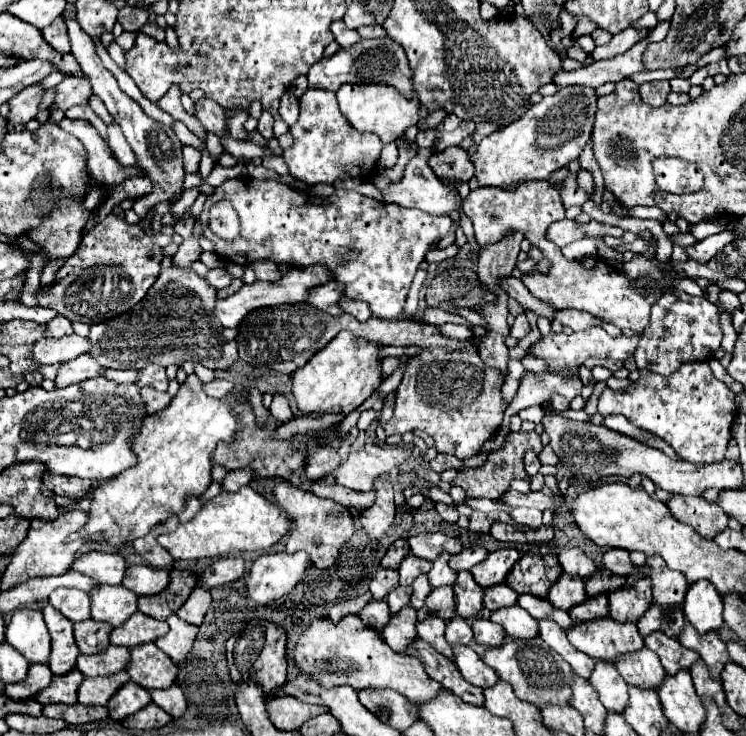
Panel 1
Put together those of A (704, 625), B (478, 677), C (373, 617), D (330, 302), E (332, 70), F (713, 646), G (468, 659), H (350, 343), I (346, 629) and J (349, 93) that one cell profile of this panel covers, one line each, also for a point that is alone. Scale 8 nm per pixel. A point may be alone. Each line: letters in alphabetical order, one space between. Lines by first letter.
A
B G
C
D
E
F
H
I
J

